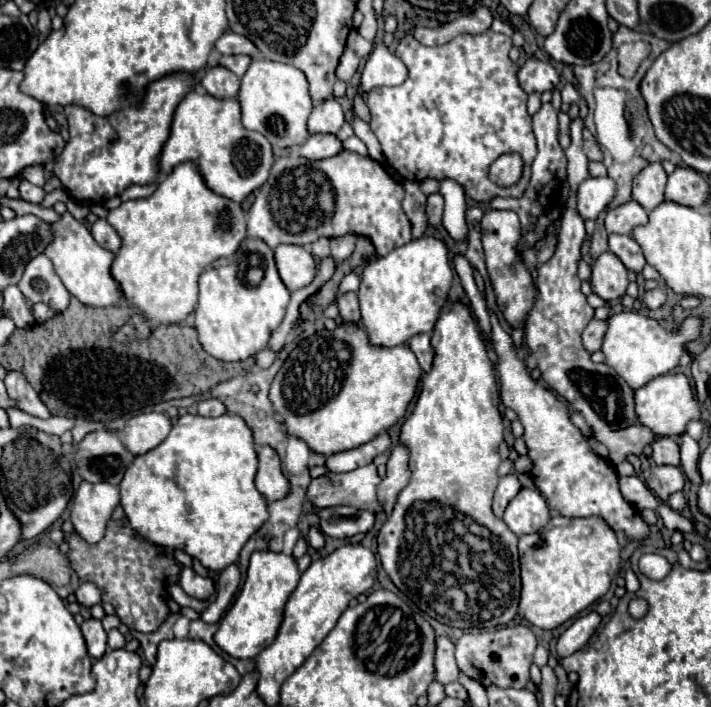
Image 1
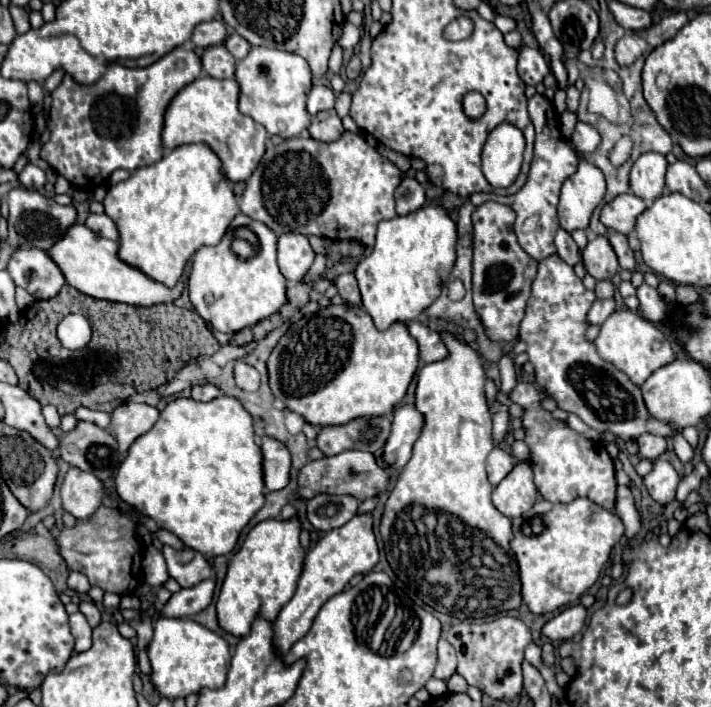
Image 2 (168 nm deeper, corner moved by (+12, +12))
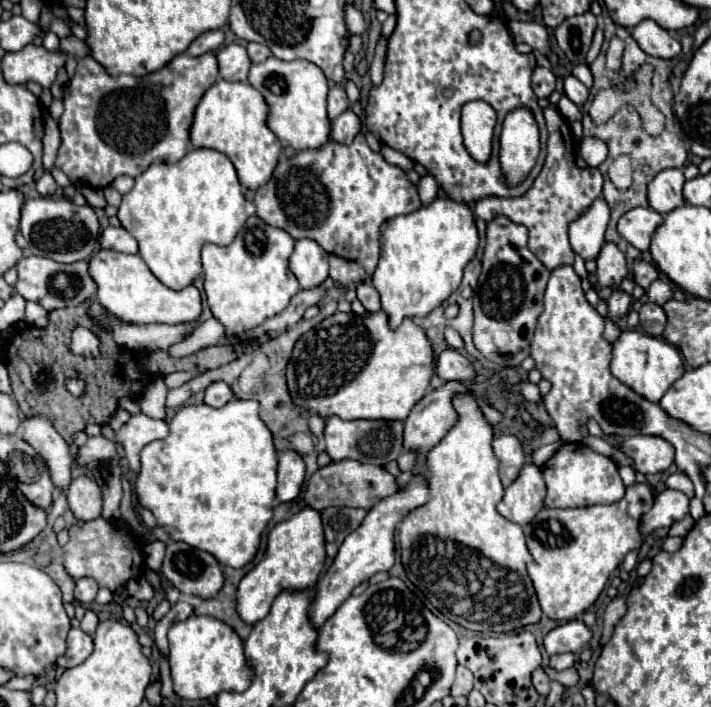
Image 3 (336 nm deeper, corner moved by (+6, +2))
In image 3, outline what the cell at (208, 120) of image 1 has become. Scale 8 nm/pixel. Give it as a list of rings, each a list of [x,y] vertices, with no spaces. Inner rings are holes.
[[[214,82],[194,110],[194,120],[190,126],[190,144],[194,148],[212,148],[230,158],[234,164],[240,184],[244,188],[256,190],[270,180],[274,166],[280,156],[278,138],[264,124],[268,106],[248,82]]]

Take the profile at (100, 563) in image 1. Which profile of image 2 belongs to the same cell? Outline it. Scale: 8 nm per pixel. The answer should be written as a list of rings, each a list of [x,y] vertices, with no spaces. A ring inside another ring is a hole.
[[[100,506],[88,520],[80,520],[74,528],[64,528],[58,536],[58,548],[70,570],[82,572],[92,586],[104,592],[124,596],[142,582],[142,546],[136,538],[136,524],[116,508]]]

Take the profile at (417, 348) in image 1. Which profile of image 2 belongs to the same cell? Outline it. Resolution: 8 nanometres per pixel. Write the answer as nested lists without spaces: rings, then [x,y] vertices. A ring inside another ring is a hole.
[[[410,322],[408,330],[420,346],[420,360],[424,364],[438,362],[438,360],[444,360],[448,356],[448,348],[446,348],[446,344],[438,332],[430,330],[428,326],[424,326],[420,322]]]

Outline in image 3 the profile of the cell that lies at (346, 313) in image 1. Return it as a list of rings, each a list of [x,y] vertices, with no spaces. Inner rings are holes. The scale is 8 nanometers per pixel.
[[[360,282],[360,284],[356,286],[356,294],[358,294],[358,300],[362,302],[362,306],[364,306],[368,312],[378,312],[378,310],[380,310],[378,292],[374,290],[374,286],[370,286],[370,282]]]

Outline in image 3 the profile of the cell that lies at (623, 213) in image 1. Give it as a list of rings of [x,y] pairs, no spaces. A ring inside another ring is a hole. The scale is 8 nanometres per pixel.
[[[632,208],[620,218],[618,232],[624,240],[628,240],[628,244],[644,252],[650,248],[650,238],[660,222],[662,222],[662,214],[658,214],[656,210]]]

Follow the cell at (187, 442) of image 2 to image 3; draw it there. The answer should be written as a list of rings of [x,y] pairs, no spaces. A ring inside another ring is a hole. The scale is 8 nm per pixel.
[[[234,398],[222,408],[210,408],[206,404],[184,406],[170,420],[170,434],[164,440],[154,440],[148,446],[144,446],[142,452],[140,452],[140,460],[142,460],[142,468],[140,468],[140,474],[136,476],[136,482],[134,482],[134,492],[136,492],[138,504],[154,514],[158,526],[162,526],[172,540],[186,542],[188,546],[194,546],[198,550],[210,552],[220,562],[220,566],[242,568],[244,564],[248,564],[254,558],[254,554],[256,554],[256,550],[260,546],[260,536],[262,536],[268,520],[272,518],[272,508],[274,508],[274,502],[276,502],[276,464],[278,464],[274,442],[272,442],[272,434],[270,434],[270,430],[266,428],[266,424],[258,416],[258,402]]]

